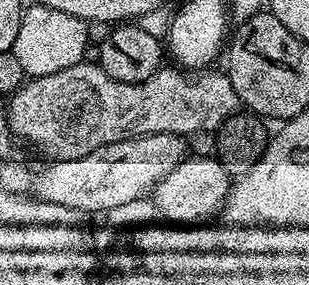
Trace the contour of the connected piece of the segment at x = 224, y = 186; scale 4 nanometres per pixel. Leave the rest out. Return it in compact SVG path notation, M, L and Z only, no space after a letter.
M190 154L179 162L172 174L164 174L162 181L153 190L152 199L163 221L174 226L194 226L221 213L226 196L230 193L231 183L232 177L213 155Z

